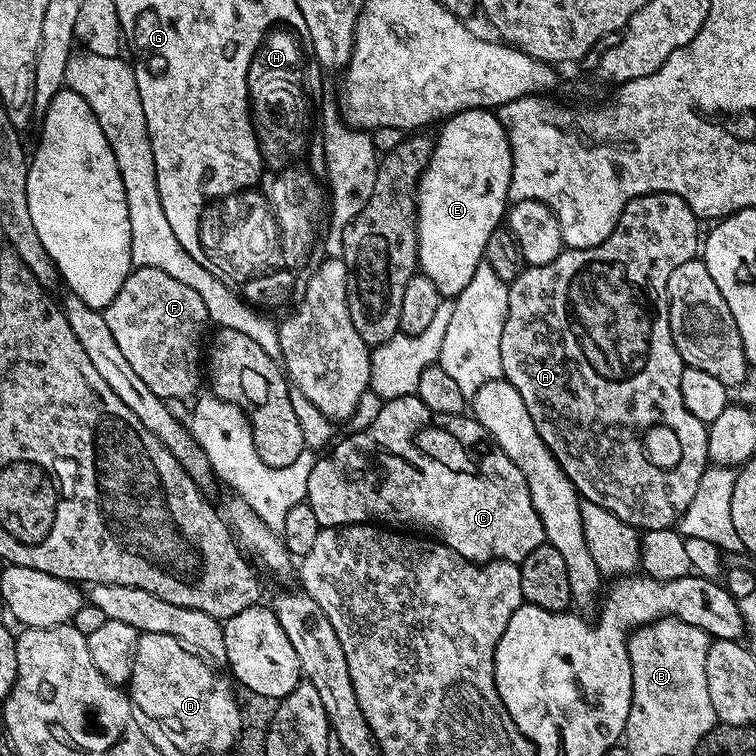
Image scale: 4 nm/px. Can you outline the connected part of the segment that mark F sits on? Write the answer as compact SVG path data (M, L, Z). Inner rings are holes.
M133 267L122 290L118 290L114 302L103 313L126 362L161 400L179 402L186 394L201 391L202 357L210 321L206 302L190 286L162 270Z

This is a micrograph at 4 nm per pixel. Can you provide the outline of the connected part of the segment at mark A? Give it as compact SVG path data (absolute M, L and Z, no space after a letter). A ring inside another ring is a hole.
M655 192L645 196L635 196L629 200L626 210L622 210L616 228L602 242L593 248L568 248L560 253L554 262L546 266L528 266L518 279L508 284L508 309L506 310L506 326L502 326L502 370L503 379L509 380L522 394L522 402L526 402L526 410L530 410L530 418L534 418L534 430L538 430L538 438L546 442L546 446L556 456L564 473L570 478L577 493L583 499L596 503L600 507L615 514L630 527L643 530L662 530L672 528L680 515L688 509L694 494L698 491L698 482L705 468L709 467L708 429L682 402L682 370L686 365L674 346L674 338L670 334L670 318L668 317L668 283L670 274L682 262L697 259L702 248L701 221L690 210L690 206L682 198L665 192ZM651 428L665 428L676 439L678 453L670 462L662 462L650 452L644 452L644 439Z

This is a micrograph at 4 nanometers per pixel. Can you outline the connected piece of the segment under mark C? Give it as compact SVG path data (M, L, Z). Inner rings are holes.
M417 395L403 396L383 401L378 418L375 418L374 422L365 429L353 431L349 435L333 450L332 456L321 455L310 470L306 503L314 510L321 528L347 528L350 524L373 523L377 526L383 524L395 526L400 530L419 530L439 540L441 544L450 546L450 550L462 554L462 558L471 560L473 564L489 564L492 560L505 560L511 564L520 565L526 558L526 554L530 554L530 550L538 550L538 546L545 543L544 527L538 518L538 512L534 510L534 504L530 502L530 490L526 486L526 478L522 470L518 470L518 466L514 466L514 462L506 458L504 451L492 443L488 432L471 415L434 413L421 402Z

